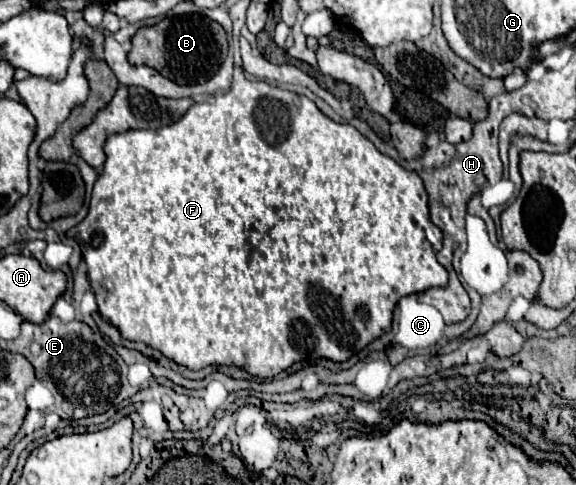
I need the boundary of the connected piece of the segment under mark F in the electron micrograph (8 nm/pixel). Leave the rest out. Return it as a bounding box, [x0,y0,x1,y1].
[68,81,448,379]

